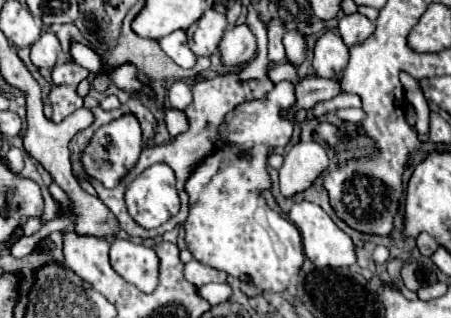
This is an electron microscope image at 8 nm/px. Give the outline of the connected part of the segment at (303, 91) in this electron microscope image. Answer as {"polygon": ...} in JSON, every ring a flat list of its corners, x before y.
{"polygon":[[305,77,303,81,297,83,295,93,297,93,297,103,289,111,289,117,291,119,295,117,295,113,299,109,311,109,319,101,327,101,327,99,337,97,341,93,341,89,339,89,339,83,337,81,321,79,321,77]]}

